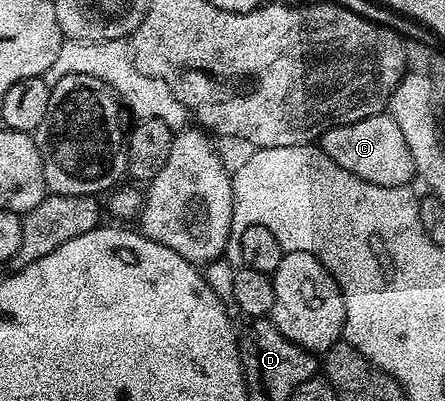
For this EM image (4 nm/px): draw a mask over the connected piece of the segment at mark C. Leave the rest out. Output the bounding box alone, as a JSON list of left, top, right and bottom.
[320,112,415,186]

